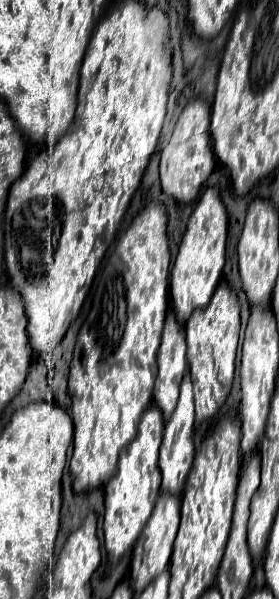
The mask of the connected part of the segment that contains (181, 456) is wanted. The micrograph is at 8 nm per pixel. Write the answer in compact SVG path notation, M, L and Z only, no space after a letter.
M185 374L183 384L181 384L181 396L179 396L179 404L171 416L171 420L165 422L165 432L163 432L163 442L161 442L161 454L159 454L159 468L161 468L161 476L163 476L163 484L161 490L181 496L189 470L193 466L193 458L195 458L195 444L193 444L193 418L195 418L195 406L193 406L193 386L191 386L191 378L189 374Z

